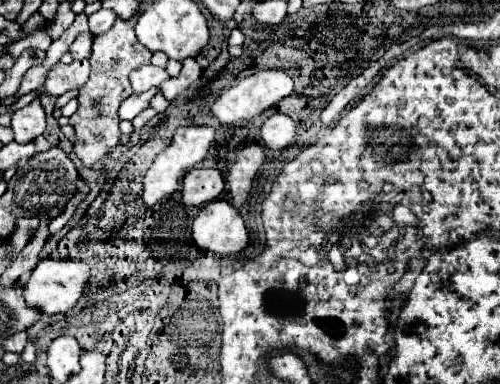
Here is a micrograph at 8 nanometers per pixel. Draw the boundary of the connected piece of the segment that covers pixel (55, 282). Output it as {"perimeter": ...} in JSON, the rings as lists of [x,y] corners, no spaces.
{"perimeter":[[[45,258],[41,260],[31,278],[27,280],[25,284],[25,290],[23,290],[23,298],[27,302],[27,306],[33,306],[33,308],[39,308],[43,310],[45,314],[57,314],[57,312],[69,312],[77,300],[81,298],[83,290],[85,290],[85,284],[91,276],[91,266],[83,260],[71,260],[71,258],[65,258],[65,260],[57,260],[57,258]]]}

